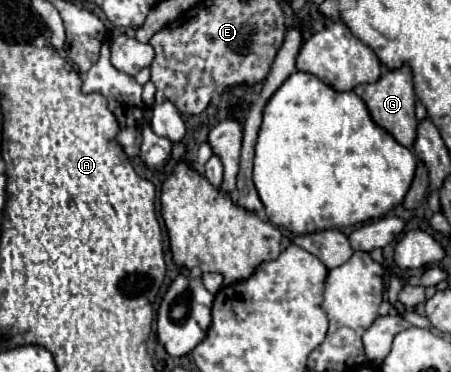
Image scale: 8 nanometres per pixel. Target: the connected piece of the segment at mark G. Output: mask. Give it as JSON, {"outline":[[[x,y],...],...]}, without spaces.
{"outline":[[[402,66],[398,70],[390,70],[386,72],[378,82],[374,84],[366,84],[364,86],[364,94],[360,96],[366,102],[366,108],[370,110],[372,120],[384,128],[390,136],[394,136],[394,140],[406,148],[412,150],[414,140],[416,140],[416,114],[414,114],[414,104],[416,104],[416,96],[414,96],[414,84],[412,84],[412,74],[408,66]]]}

